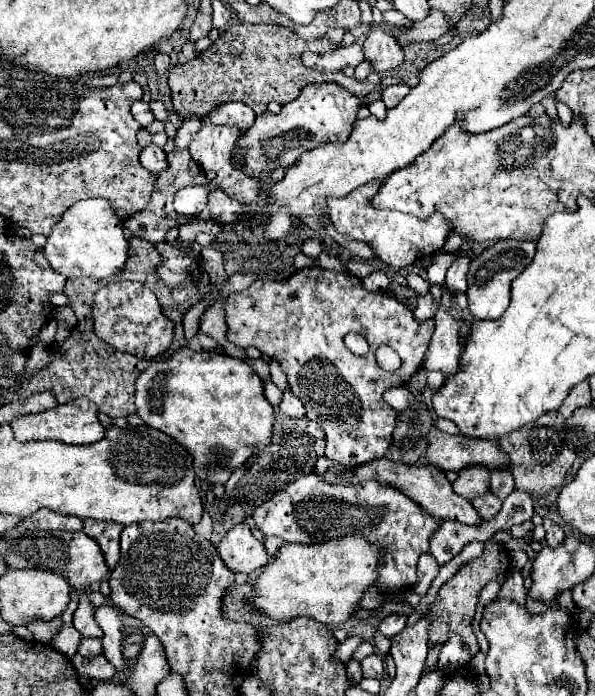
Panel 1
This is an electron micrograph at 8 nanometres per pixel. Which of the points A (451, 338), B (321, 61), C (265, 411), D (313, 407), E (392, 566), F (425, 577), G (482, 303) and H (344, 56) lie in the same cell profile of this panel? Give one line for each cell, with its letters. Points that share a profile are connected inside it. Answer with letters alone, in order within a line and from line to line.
A
B H
C
D
E
F
G

